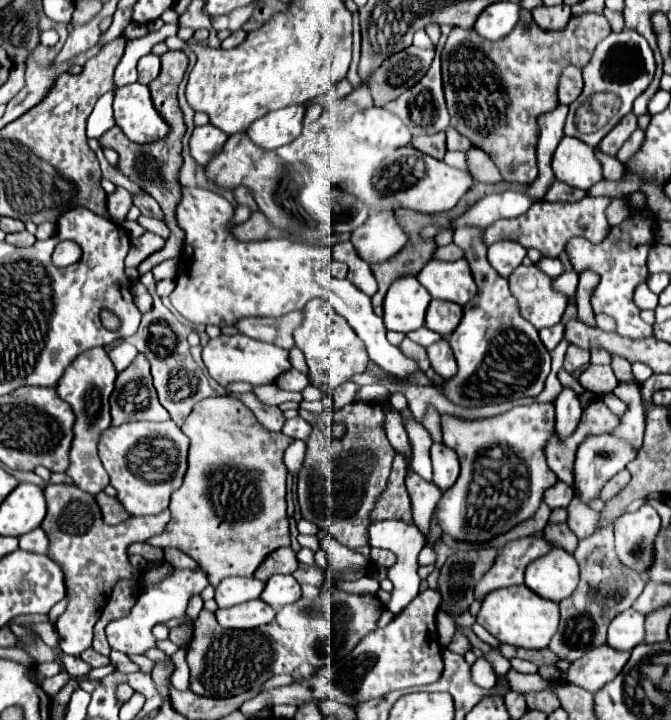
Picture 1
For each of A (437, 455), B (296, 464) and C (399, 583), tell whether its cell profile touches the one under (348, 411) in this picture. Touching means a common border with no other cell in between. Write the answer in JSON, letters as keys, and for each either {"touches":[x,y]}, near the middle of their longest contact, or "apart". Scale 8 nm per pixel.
{"A":"apart","B":{"touches":[304,459]},"C":{"touches":[365,533]}}

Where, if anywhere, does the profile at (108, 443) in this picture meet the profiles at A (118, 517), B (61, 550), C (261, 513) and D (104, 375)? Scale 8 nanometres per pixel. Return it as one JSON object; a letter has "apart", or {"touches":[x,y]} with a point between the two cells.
{"A":{"touches":[123,506]},"B":{"touches":[150,514]},"C":{"touches":[187,465]},"D":{"touches":[99,456]}}

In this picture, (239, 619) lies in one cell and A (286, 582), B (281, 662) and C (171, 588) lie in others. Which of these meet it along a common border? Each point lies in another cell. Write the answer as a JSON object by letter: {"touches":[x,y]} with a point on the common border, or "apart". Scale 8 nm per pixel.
{"A":{"touches":[267,604]},"B":{"touches":[237,629]},"C":"apart"}

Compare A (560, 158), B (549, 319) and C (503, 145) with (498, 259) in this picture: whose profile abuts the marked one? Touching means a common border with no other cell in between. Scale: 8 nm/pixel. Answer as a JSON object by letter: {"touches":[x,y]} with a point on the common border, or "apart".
{"A":"apart","B":{"touches":[515,270]},"C":"apart"}

